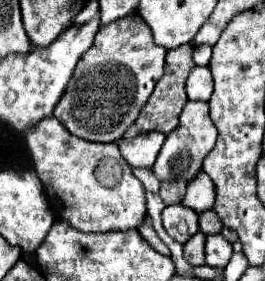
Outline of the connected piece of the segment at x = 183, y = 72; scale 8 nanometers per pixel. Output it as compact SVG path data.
M185 43L181 47L175 47L175 49L169 49L167 51L167 59L165 59L165 75L157 81L157 87L155 91L151 93L149 101L145 103L143 107L143 115L139 115L139 119L127 129L127 135L123 137L135 137L139 133L149 133L149 131L159 131L159 133L169 133L177 127L179 123L179 115L181 115L181 109L185 107L185 103L189 101L187 99L187 93L185 93L185 81L191 73L191 69L195 67L193 63L193 45L191 43Z

